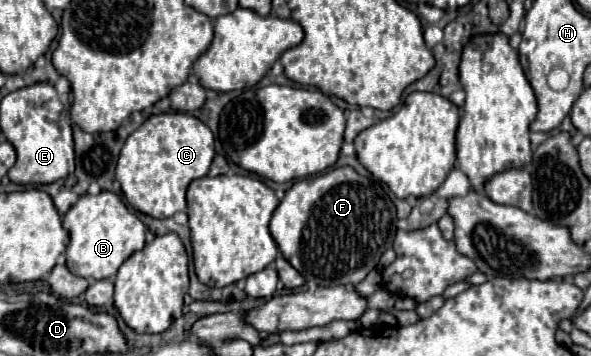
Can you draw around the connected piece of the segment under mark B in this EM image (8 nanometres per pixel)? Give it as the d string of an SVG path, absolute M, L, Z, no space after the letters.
M101 191L95 197L87 193L81 195L79 201L65 213L63 227L71 237L65 251L67 267L73 275L85 279L115 277L123 261L145 245L145 225L125 207L121 197L109 191Z

